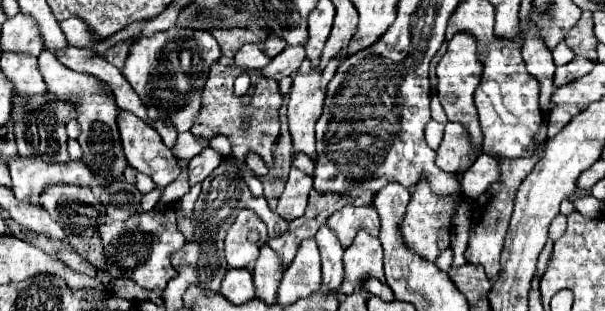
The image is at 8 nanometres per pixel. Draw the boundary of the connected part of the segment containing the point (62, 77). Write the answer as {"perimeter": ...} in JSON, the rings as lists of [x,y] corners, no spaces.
{"perimeter":[[[43,51],[39,55],[39,71],[41,71],[41,75],[47,83],[47,89],[51,93],[55,93],[57,99],[71,103],[77,109],[77,123],[79,123],[79,129],[81,129],[77,141],[83,149],[85,165],[89,165],[89,169],[93,169],[93,173],[97,173],[97,177],[101,177],[101,181],[105,181],[105,185],[119,181],[123,177],[125,167],[127,167],[127,161],[125,161],[125,155],[123,155],[119,127],[117,127],[117,121],[115,121],[119,109],[117,109],[115,97],[107,89],[107,83],[101,81],[99,77],[71,71],[69,67],[61,65],[55,55],[51,55],[47,51]]]}

